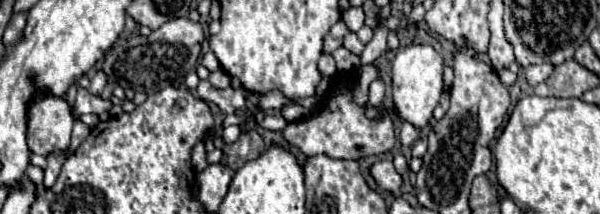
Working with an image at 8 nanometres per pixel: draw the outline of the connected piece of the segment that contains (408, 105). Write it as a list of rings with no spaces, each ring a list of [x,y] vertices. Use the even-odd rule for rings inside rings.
[[[412,44],[396,52],[392,62],[392,100],[402,120],[416,128],[422,128],[432,120],[432,110],[442,94],[442,68],[442,56],[432,46]]]

